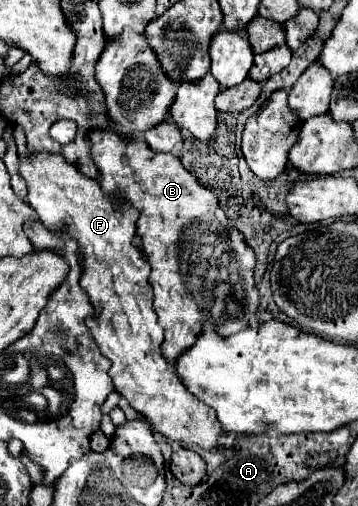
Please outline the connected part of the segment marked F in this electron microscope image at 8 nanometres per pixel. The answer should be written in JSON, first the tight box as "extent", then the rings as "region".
{"extent":[21,154,223,448],"region":[[[29,154],[29,162],[21,160],[21,176],[29,188],[27,202],[47,222],[47,228],[55,230],[65,222],[65,230],[75,236],[85,254],[85,268],[79,282],[95,308],[95,318],[87,320],[87,326],[101,354],[113,362],[109,374],[115,390],[167,438],[191,442],[201,448],[217,446],[217,436],[223,430],[215,410],[183,386],[173,364],[161,352],[163,328],[157,324],[151,304],[153,290],[147,282],[149,262],[133,244],[137,210],[121,198],[103,192],[97,180],[79,174],[75,166],[57,154]]]}

